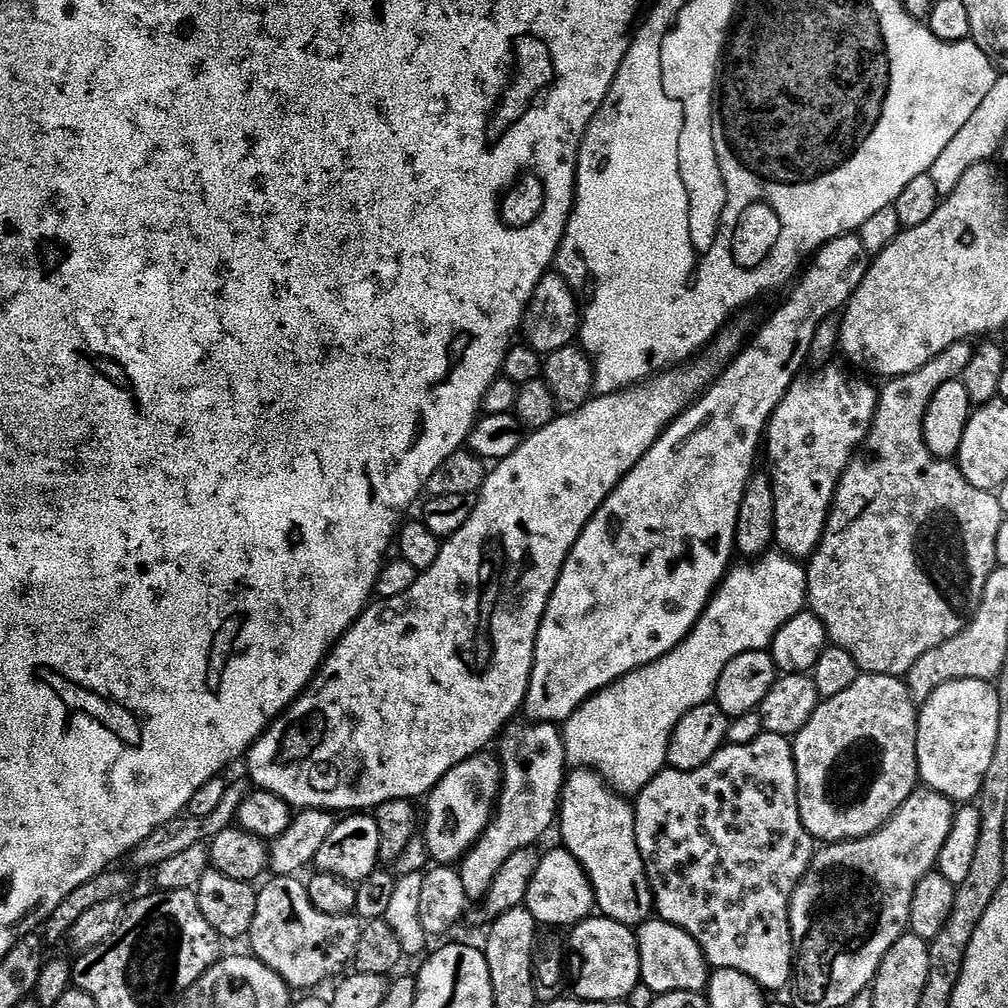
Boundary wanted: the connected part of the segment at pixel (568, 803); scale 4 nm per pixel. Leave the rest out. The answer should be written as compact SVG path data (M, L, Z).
M576 770L568 780L564 788L564 801L560 804L560 836L563 847L584 867L588 881L592 883L594 900L602 907L603 915L609 918L619 918L628 922L628 904L631 900L641 900L640 892L630 890L632 884L642 884L646 873L644 859L638 850L636 841L636 810L631 803L628 804L623 795L617 794L605 782L599 771L584 772L588 770Z

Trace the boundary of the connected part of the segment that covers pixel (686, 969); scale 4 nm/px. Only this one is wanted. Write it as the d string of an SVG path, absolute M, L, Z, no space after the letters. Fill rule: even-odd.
M646 920L639 925L640 933L634 936L635 947L640 950L640 979L643 987L648 987L652 994L665 991L703 993L708 986L710 968L697 940L665 920Z

